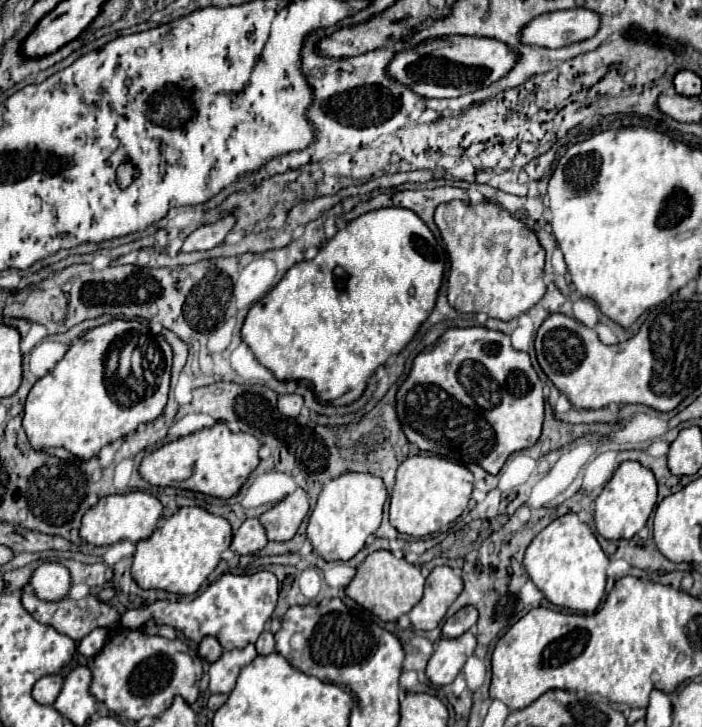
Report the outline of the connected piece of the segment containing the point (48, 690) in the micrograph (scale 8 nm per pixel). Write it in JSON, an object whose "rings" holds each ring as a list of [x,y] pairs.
{"rings":[[[45,675],[41,677],[35,685],[33,685],[33,697],[37,703],[43,703],[43,705],[51,705],[59,691],[61,691],[61,683],[63,683],[63,677],[61,675]]]}

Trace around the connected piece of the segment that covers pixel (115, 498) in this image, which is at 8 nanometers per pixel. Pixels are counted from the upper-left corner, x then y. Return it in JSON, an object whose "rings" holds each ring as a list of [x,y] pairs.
{"rings":[[[131,491],[123,495],[107,495],[107,497],[101,497],[97,505],[93,505],[83,515],[79,535],[91,545],[111,545],[121,539],[129,539],[137,543],[139,539],[147,539],[155,531],[161,519],[161,513],[163,513],[163,505],[149,493]]]}

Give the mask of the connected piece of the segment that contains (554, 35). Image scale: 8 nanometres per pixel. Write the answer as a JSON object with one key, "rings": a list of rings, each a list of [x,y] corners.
{"rings":[[[589,9],[551,11],[531,19],[519,33],[523,45],[541,45],[557,49],[595,35],[599,15]]]}

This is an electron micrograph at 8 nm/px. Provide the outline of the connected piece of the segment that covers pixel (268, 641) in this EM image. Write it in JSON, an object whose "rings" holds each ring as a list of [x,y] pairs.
{"rings":[[[263,631],[255,643],[257,647],[257,653],[259,655],[271,655],[275,651],[275,639],[273,639],[273,633],[269,631]]]}

